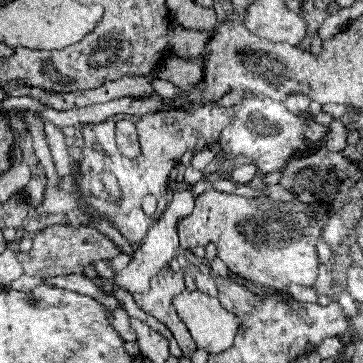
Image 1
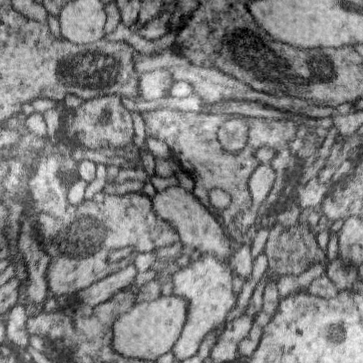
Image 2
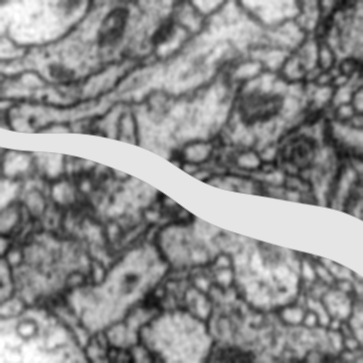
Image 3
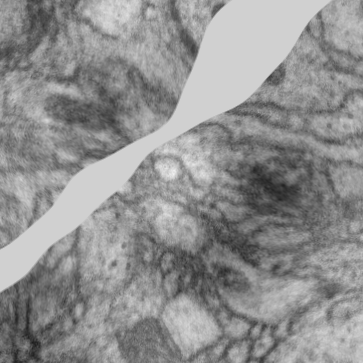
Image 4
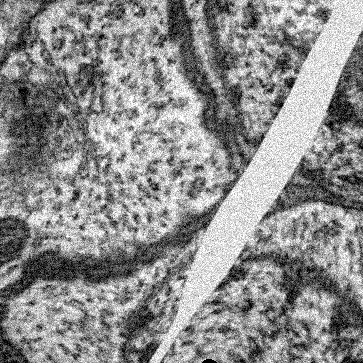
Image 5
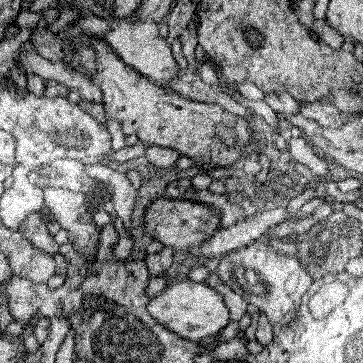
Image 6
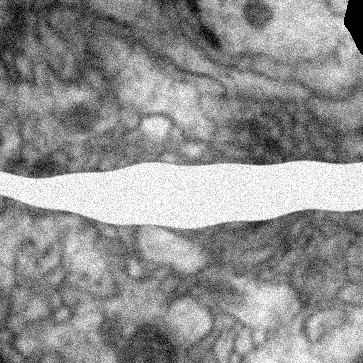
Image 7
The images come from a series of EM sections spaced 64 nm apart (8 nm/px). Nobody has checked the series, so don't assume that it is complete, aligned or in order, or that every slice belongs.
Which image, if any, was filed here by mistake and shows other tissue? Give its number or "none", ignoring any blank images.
5

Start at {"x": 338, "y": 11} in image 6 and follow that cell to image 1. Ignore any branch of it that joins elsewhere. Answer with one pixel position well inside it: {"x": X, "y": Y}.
{"x": 39, "y": 14}

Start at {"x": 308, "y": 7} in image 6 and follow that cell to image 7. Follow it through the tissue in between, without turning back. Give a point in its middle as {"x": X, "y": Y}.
{"x": 341, "y": 5}

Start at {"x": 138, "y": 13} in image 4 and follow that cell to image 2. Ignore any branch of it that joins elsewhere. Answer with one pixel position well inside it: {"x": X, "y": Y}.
{"x": 84, "y": 20}

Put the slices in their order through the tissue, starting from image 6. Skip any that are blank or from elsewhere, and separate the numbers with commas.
6, 7, 4, 3, 1, 2

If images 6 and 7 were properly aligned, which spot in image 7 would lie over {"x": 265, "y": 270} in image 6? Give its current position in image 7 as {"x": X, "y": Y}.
{"x": 253, "y": 293}

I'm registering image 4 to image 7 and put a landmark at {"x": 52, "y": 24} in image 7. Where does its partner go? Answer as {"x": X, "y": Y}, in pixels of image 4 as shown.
{"x": 69, "y": 33}

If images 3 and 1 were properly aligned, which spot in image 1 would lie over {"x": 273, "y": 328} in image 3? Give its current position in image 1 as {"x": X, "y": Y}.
{"x": 289, "y": 305}

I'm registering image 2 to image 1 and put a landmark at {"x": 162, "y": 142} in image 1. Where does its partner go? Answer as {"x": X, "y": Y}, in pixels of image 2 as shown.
{"x": 192, "y": 140}

